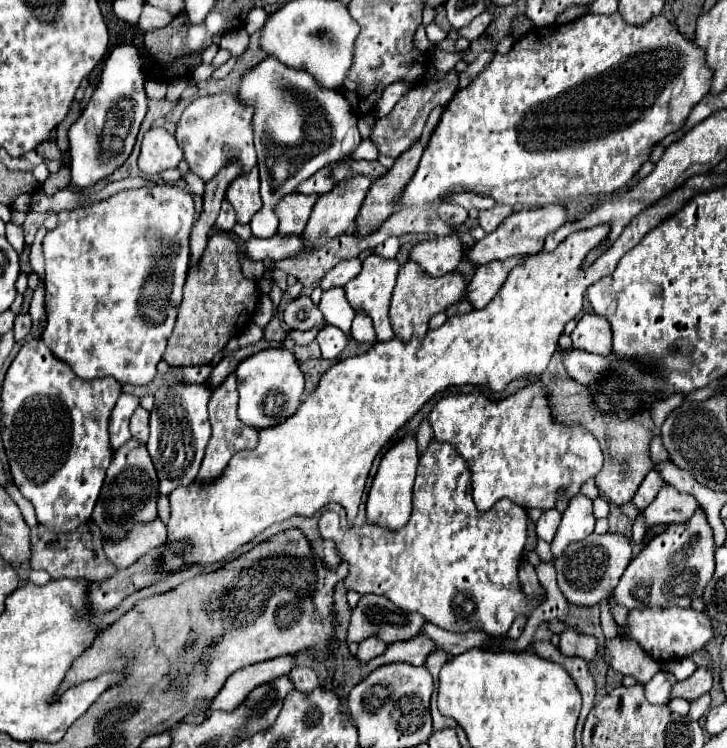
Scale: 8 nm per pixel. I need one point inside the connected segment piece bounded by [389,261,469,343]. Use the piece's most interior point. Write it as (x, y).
(417, 297)

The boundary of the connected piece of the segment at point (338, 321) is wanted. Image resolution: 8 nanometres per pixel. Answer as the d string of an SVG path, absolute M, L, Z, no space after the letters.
M331 287L331 289L327 289L323 293L321 301L319 301L319 309L325 313L325 321L329 325L339 327L351 339L351 321L355 317L355 311L349 305L343 287Z

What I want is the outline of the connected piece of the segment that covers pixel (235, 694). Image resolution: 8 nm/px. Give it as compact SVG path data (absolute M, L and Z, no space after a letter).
M283 655L277 659L269 659L263 663L255 663L249 665L241 671L235 671L227 681L225 687L221 687L221 691L215 695L209 713L213 711L235 711L245 697L263 683L269 683L281 675L289 675L289 671L297 665L297 657L295 655Z

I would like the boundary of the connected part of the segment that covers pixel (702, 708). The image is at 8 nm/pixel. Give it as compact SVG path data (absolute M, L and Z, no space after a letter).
M705 693L705 695L701 695L699 699L695 699L693 703L691 703L691 711L689 711L689 717L693 719L693 721L699 721L703 715L705 715L705 711L709 709L709 703L711 703L711 697Z

